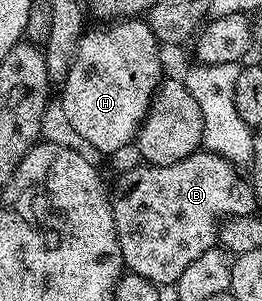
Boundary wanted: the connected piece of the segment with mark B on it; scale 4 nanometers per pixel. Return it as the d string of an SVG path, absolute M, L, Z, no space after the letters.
M201 149L190 157L174 165L154 167L139 165L132 167L116 183L116 195L111 196L114 229L118 237L120 252L125 268L138 277L157 285L175 285L182 272L202 253L206 253L218 243L218 220L229 214L230 208L236 209L240 199L236 194L242 189L242 179L232 179L237 168L229 160L217 155L215 151Z

